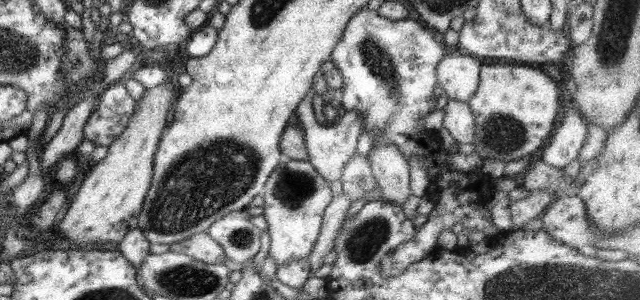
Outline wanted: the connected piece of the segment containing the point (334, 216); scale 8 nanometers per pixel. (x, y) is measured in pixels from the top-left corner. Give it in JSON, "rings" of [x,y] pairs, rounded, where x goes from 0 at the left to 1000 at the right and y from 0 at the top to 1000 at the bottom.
{"rings":[[[536,637],[523,663],[519,663],[517,680],[508,697],[502,767],[492,820],[489,820],[491,833],[480,853],[483,877],[486,877],[486,920],[492,920],[494,900],[508,880],[505,873],[506,853],[520,833],[520,810],[536,757],[534,740],[542,727],[542,700],[545,700],[548,677],[542,643]]]}

